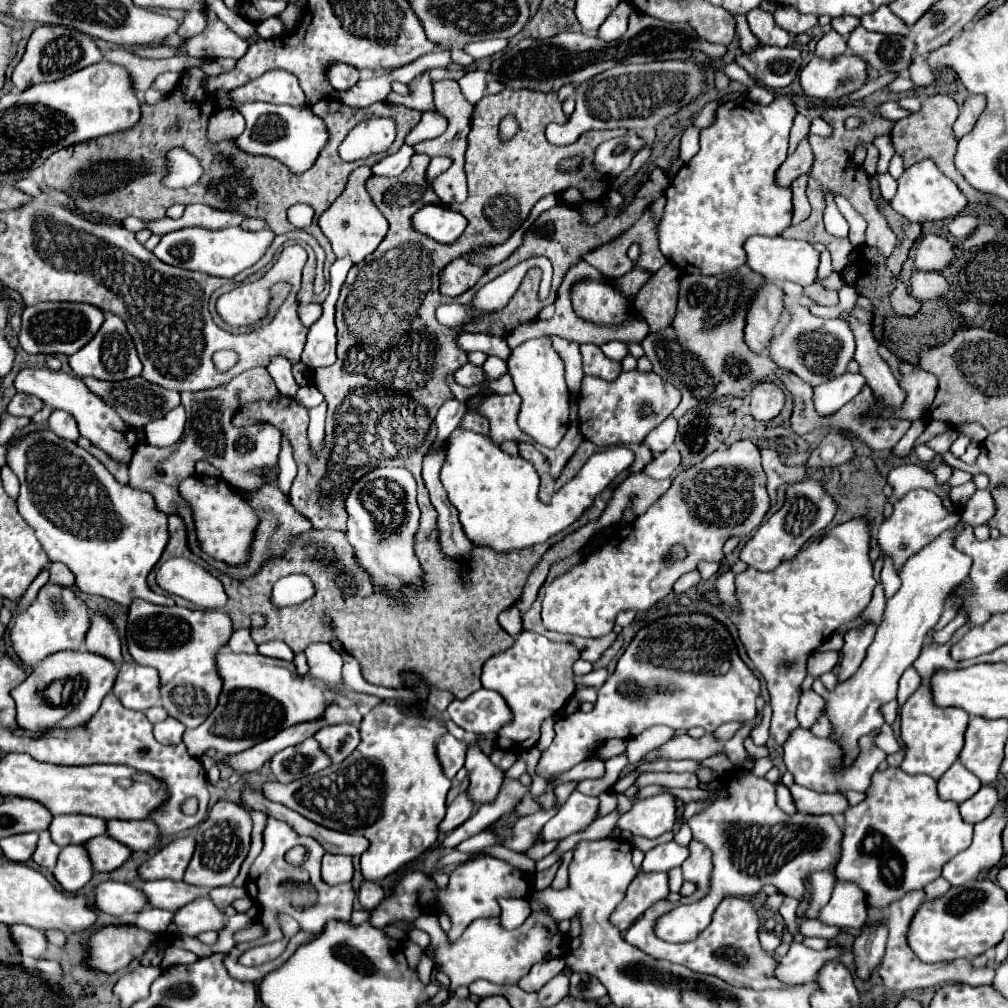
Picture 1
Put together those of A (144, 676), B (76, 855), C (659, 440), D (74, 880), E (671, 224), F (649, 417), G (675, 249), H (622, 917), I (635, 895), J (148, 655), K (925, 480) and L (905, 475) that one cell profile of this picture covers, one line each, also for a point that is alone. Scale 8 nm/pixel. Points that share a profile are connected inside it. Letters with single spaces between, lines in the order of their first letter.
A
B D
C
E G
F
H I
J
K L

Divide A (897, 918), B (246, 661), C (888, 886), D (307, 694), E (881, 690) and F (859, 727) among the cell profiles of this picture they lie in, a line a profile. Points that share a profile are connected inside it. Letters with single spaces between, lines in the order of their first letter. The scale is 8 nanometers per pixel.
A
B D
C
E F

